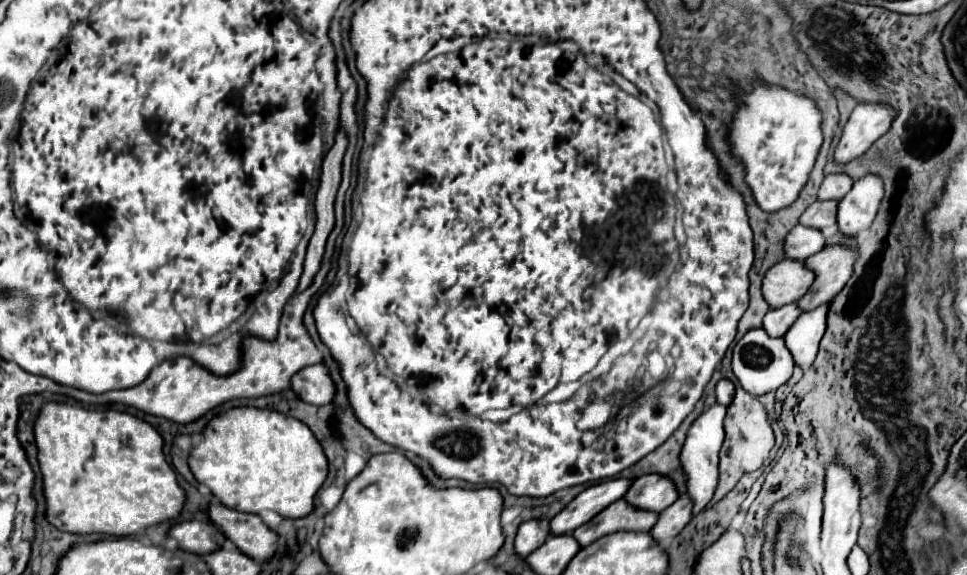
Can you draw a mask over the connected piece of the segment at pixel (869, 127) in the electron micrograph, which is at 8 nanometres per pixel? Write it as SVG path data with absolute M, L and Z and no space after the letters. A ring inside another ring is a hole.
M859 103L843 129L835 151L835 161L849 163L861 157L875 139L883 137L889 131L895 117L897 107L889 103Z

